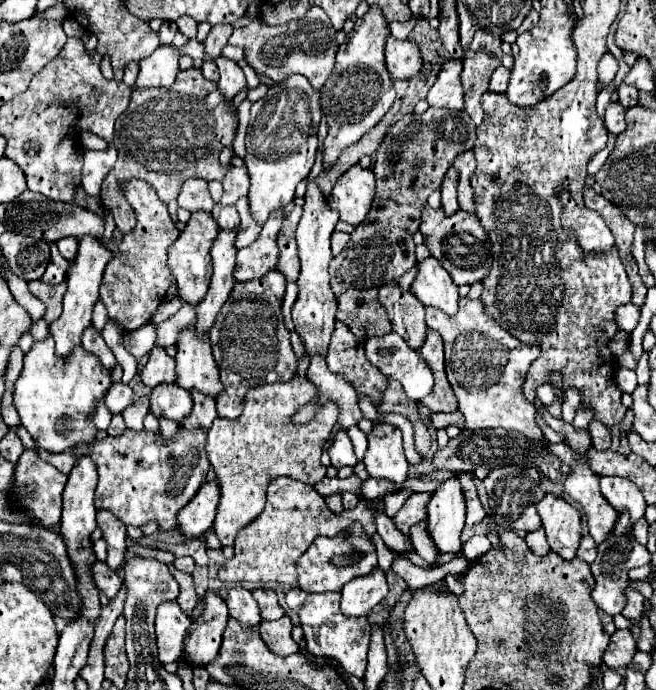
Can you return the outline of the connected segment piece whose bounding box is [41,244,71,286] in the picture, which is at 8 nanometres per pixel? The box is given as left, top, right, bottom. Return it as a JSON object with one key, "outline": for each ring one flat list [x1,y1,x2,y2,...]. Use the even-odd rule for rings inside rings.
{"outline":[[49,244,49,246,51,246,51,262,49,262,49,266,47,266,47,270,45,270,45,274,43,274,41,280,55,286,55,284,59,284,59,282,65,280,71,262,65,260,65,258,59,254,57,244]]}

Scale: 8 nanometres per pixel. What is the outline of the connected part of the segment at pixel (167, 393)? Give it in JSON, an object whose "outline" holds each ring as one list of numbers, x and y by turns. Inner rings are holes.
{"outline":[[159,384,151,392,151,412,157,418,163,416,177,424,189,414,189,408,193,406,191,402,191,394,177,384]]}

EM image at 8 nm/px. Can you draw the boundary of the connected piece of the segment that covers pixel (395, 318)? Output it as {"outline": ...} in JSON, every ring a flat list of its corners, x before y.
{"outline":[[393,284,379,288,379,302,389,314,393,332,397,332,413,350,419,350,425,342,427,324,425,324,425,306,413,296,413,292,401,292]]}

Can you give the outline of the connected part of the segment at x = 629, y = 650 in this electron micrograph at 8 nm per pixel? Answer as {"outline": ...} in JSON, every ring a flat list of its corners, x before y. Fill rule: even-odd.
{"outline":[[617,630,613,636,611,636,611,642,609,642,609,648,605,650,605,656,603,656,603,662,609,666,609,668,625,668,631,658,635,656,637,652,637,646,635,646,635,638,629,630]]}

